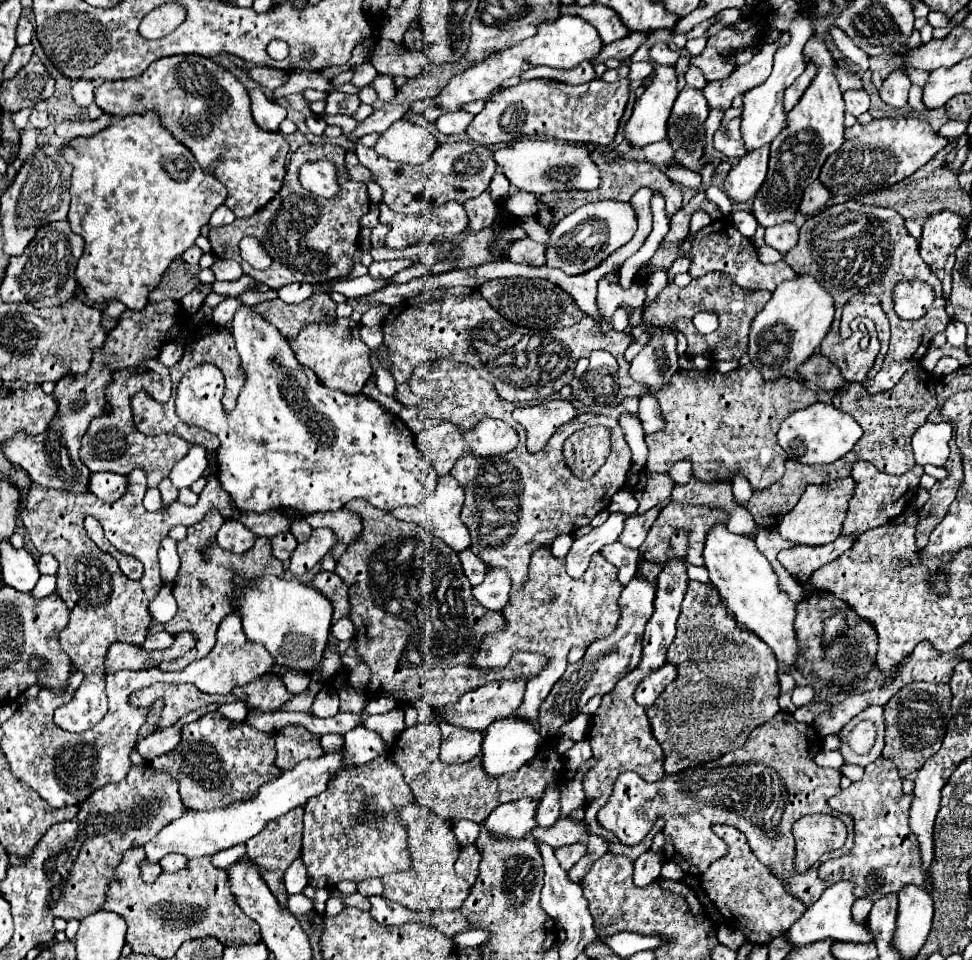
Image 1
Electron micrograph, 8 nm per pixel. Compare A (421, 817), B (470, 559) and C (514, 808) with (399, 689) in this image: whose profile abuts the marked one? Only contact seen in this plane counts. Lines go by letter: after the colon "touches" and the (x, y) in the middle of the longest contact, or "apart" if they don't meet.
A: apart
B: touches (463, 571)
C: apart

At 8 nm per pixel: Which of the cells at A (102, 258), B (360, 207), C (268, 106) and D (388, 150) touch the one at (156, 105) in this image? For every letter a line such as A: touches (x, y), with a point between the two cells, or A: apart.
A: touches (184, 145)
B: touches (272, 198)
C: touches (255, 120)
D: apart

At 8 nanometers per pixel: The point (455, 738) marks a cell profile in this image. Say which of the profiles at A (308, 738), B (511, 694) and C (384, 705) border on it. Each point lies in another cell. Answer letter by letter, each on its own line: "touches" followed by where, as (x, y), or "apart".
A: apart
B: touches (459, 726)
C: apart

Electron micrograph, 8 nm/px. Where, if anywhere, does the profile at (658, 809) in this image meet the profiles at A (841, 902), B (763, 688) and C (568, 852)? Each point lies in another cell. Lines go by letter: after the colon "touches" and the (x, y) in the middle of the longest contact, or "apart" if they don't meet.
A: touches (818, 898)
B: touches (728, 752)
C: apart

